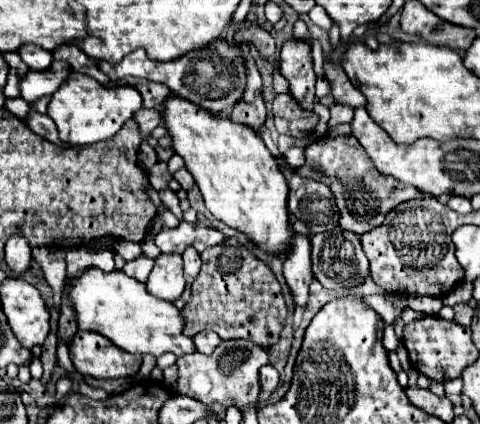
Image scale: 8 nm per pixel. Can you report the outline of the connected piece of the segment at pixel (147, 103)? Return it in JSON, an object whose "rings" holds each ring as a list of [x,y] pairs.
{"rings":[[[148,82],[148,98],[144,98],[144,108],[156,108],[156,110],[164,110],[164,102],[168,98],[172,98],[174,94],[170,92],[170,88],[162,86],[162,84],[154,84],[154,82]]]}

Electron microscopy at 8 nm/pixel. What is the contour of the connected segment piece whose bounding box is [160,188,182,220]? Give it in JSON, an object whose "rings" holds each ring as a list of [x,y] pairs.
{"rings":[[[170,188],[160,190],[160,200],[162,200],[162,204],[166,204],[166,206],[170,208],[170,212],[172,212],[178,220],[182,220],[182,210],[180,210],[180,206],[178,206],[178,196],[176,196]]]}

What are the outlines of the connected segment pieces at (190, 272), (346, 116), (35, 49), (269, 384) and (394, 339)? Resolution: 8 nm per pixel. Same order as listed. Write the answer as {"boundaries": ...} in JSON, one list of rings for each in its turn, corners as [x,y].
{"boundaries":[[[[186,248],[186,252],[182,254],[182,260],[184,260],[184,272],[186,272],[186,276],[196,278],[198,272],[200,272],[200,264],[202,264],[198,252],[194,248]]],[[[334,104],[330,109],[330,122],[328,126],[334,128],[341,123],[351,123],[354,116],[354,108],[344,104]]],[[[26,44],[18,50],[20,58],[28,64],[30,70],[36,70],[36,72],[42,72],[44,68],[48,68],[48,64],[52,64],[52,52],[40,48],[40,46],[32,46],[32,44]]],[[[266,364],[266,366],[260,370],[260,384],[262,384],[262,392],[264,392],[264,394],[274,392],[276,386],[278,386],[278,380],[280,380],[280,374],[276,372],[274,366]]],[[[386,326],[386,332],[384,332],[384,348],[388,352],[396,352],[398,346],[400,346],[400,338],[394,334],[394,328],[392,326]]]]}

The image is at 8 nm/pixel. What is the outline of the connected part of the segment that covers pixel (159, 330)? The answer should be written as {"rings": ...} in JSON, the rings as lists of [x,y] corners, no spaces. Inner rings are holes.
{"rings":[[[90,268],[84,276],[74,280],[70,300],[78,314],[80,330],[98,332],[112,340],[124,352],[152,354],[158,358],[166,352],[184,356],[196,350],[194,340],[184,336],[182,332],[184,330],[182,312],[174,304],[152,296],[142,282],[126,276],[122,270],[106,274],[100,268]]]}

